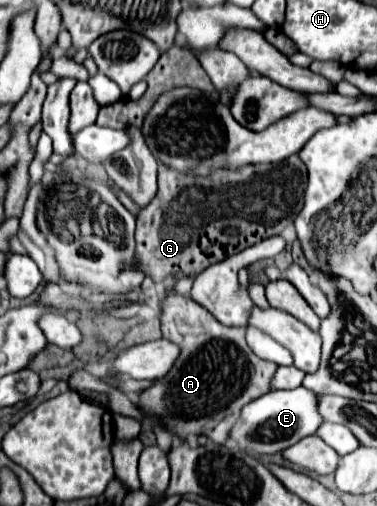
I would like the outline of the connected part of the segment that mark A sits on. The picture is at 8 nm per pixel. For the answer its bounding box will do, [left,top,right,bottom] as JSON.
[139,277,277,443]

